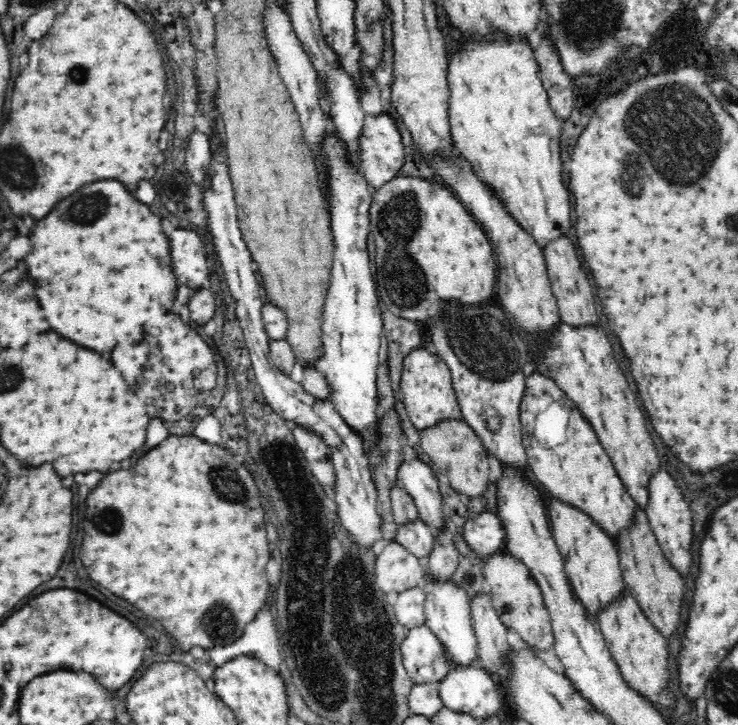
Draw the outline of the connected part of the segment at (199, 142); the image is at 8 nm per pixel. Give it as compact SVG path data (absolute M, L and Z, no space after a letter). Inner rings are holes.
M194 130L185 150L185 165L191 179L200 187L206 180L206 174L212 161L212 152L211 142L207 135Z

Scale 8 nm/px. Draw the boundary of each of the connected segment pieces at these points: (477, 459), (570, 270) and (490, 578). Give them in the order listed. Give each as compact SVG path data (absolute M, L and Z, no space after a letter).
M453 419L422 430L420 448L432 459L436 470L447 478L450 487L470 499L482 496L490 483L490 466L486 459L487 450L476 432L464 421Z
M554 238L552 242L548 242L548 246L544 246L543 255L561 320L570 326L598 324L598 312L596 312L590 280L588 280L586 272L582 270L582 262L580 262L580 258L578 258L578 254L574 250L572 240L568 240L568 238Z
M500 548L498 552L483 558L482 573L484 573L484 582L490 592L492 604L502 624L516 630L520 638L533 650L550 650L555 642L551 616L546 608L541 588L526 565Z

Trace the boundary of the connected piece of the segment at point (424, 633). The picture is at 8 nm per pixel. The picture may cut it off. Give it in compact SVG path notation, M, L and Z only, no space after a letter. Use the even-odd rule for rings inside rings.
M425 624L408 630L400 651L407 675L415 684L438 684L451 671L442 643Z

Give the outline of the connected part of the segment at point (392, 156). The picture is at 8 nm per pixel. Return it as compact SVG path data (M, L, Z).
M386 113L365 115L358 145L360 145L358 148L360 168L364 171L363 177L372 190L379 189L385 182L399 176L399 168L405 161L403 138L396 121L390 115Z

